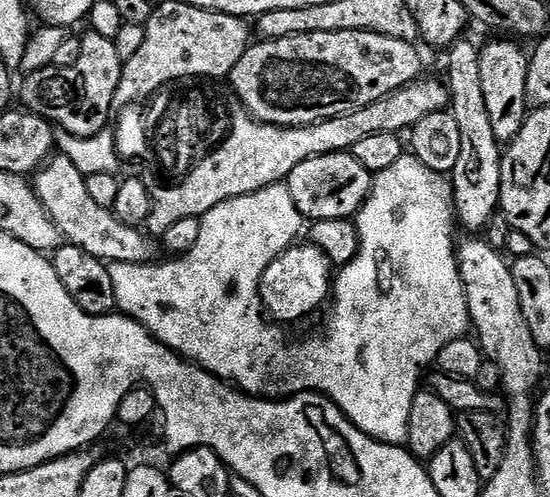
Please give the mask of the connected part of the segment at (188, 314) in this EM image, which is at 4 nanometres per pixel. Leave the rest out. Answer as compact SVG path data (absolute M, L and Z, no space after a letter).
M410 153L402 155L394 165L389 165L389 169L374 172L369 197L364 201L363 207L355 219L355 228L359 230L359 252L353 262L347 263L338 272L337 286L333 291L333 299L336 299L335 312L332 313L331 320L327 323L327 331L321 332L320 335L311 335L308 339L301 340L300 343L291 343L288 347L283 347L283 335L279 332L282 330L269 322L265 304L259 298L259 277L261 274L259 259L263 259L262 261L276 259L283 250L296 242L295 237L300 233L302 225L305 225L304 217L293 204L293 197L285 185L266 187L248 195L233 197L229 201L209 209L209 213L201 216L201 233L197 237L197 245L193 245L193 249L189 249L187 255L168 258L168 263L152 261L149 263L110 264L109 277L113 277L116 308L122 314L130 315L142 327L148 327L152 335L171 348L176 355L182 355L184 359L202 367L203 370L209 371L213 375L219 376L220 379L234 385L238 390L252 397L259 397L264 393L271 392L318 391L319 394L326 395L328 399L333 400L347 414L348 421L357 425L357 429L361 429L366 435L372 435L375 439L380 439L382 443L406 444L407 434L409 433L409 413L413 409L415 396L421 390L419 378L423 375L423 367L429 366L430 363L432 366L438 360L443 346L454 339L464 338L471 327L471 314L467 308L467 294L463 288L461 273L459 272L457 243L456 240L451 240L455 235L455 227L457 231L451 180L446 174L430 171L418 157Z

